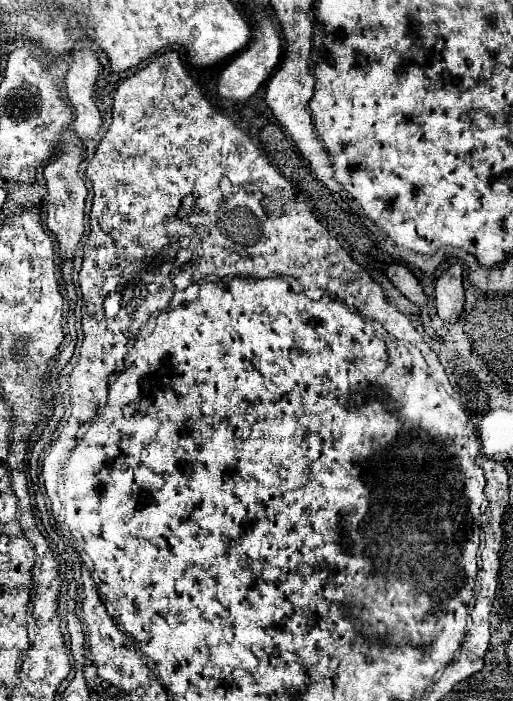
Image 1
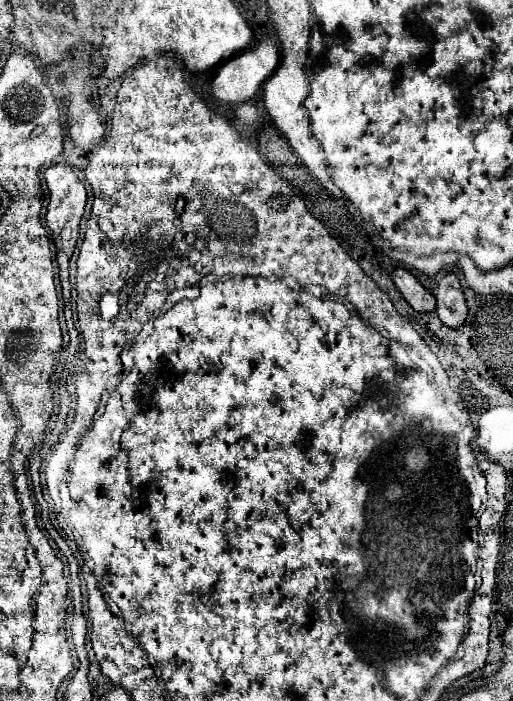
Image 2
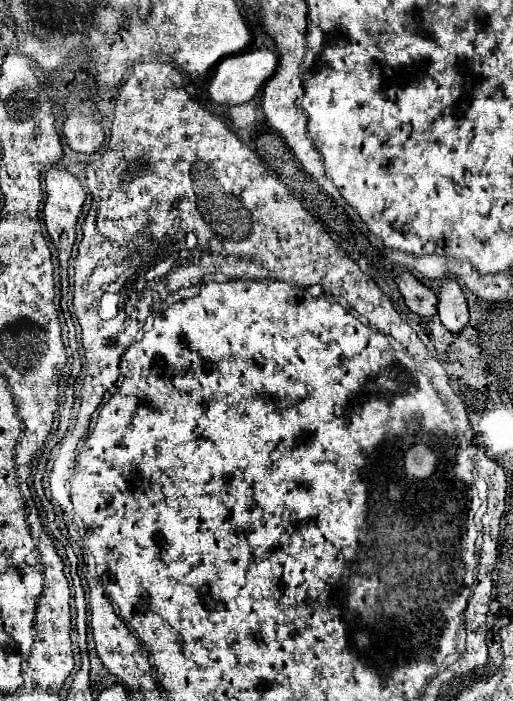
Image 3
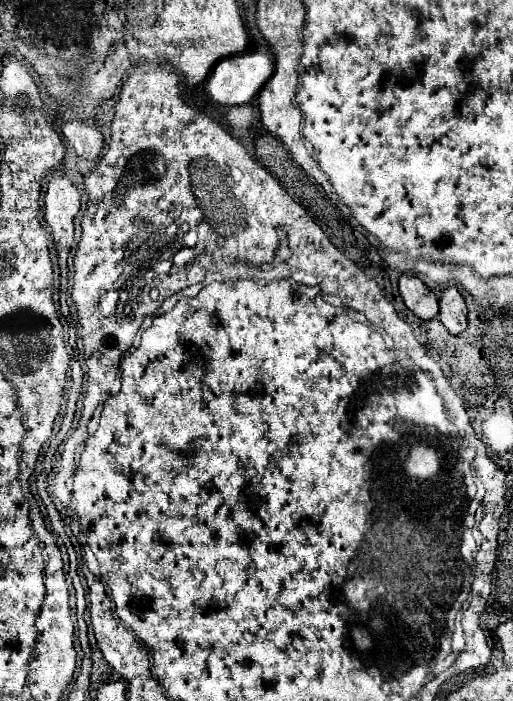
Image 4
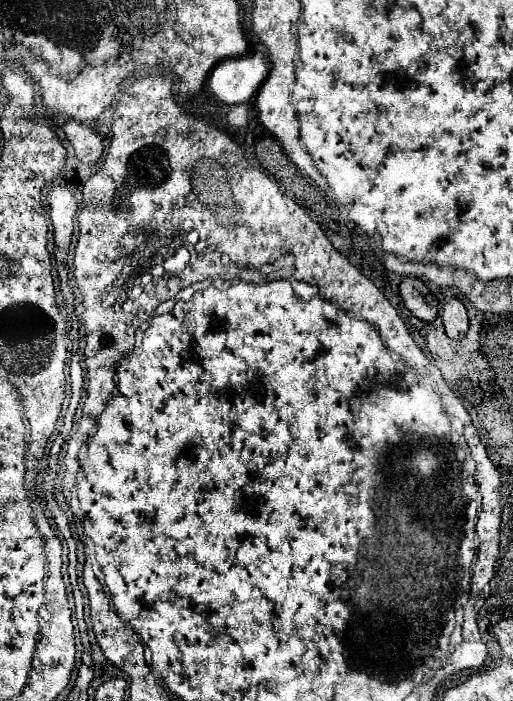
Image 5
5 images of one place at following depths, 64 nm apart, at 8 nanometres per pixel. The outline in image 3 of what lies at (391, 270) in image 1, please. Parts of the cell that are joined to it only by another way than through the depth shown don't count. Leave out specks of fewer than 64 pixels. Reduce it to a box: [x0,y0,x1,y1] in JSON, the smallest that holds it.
[396,272,438,316]

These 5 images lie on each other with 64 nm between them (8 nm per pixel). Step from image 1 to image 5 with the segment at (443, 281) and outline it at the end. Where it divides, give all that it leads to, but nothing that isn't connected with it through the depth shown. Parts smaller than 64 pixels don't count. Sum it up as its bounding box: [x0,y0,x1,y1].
[442,298,468,340]

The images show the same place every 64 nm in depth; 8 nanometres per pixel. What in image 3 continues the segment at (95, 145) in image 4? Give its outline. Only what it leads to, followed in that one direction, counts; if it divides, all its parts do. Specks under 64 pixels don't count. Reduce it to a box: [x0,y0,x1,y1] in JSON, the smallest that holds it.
[62,112,104,154]

